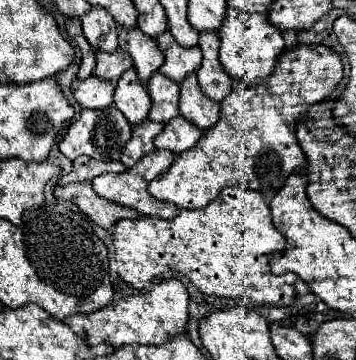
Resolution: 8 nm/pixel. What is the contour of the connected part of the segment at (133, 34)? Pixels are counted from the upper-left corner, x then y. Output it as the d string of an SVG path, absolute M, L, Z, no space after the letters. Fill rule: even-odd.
M119 29L119 47L131 55L141 83L147 83L149 77L155 71L159 71L159 67L165 61L155 39L147 37L139 29L125 29L125 31Z

